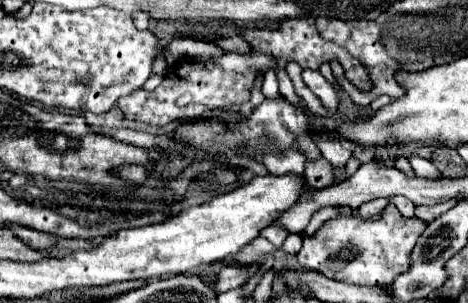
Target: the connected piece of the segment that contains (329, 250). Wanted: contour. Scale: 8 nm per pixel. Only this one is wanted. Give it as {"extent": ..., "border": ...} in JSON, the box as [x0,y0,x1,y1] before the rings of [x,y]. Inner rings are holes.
{"extent":[297,204,425,286],"border":[[[389,204],[381,220],[361,220],[357,216],[337,216],[327,220],[311,238],[303,238],[303,248],[297,254],[299,264],[305,270],[321,272],[329,280],[355,284],[355,286],[387,286],[405,268],[409,268],[409,252],[417,238],[425,230],[425,222],[419,218],[405,218]]]}

